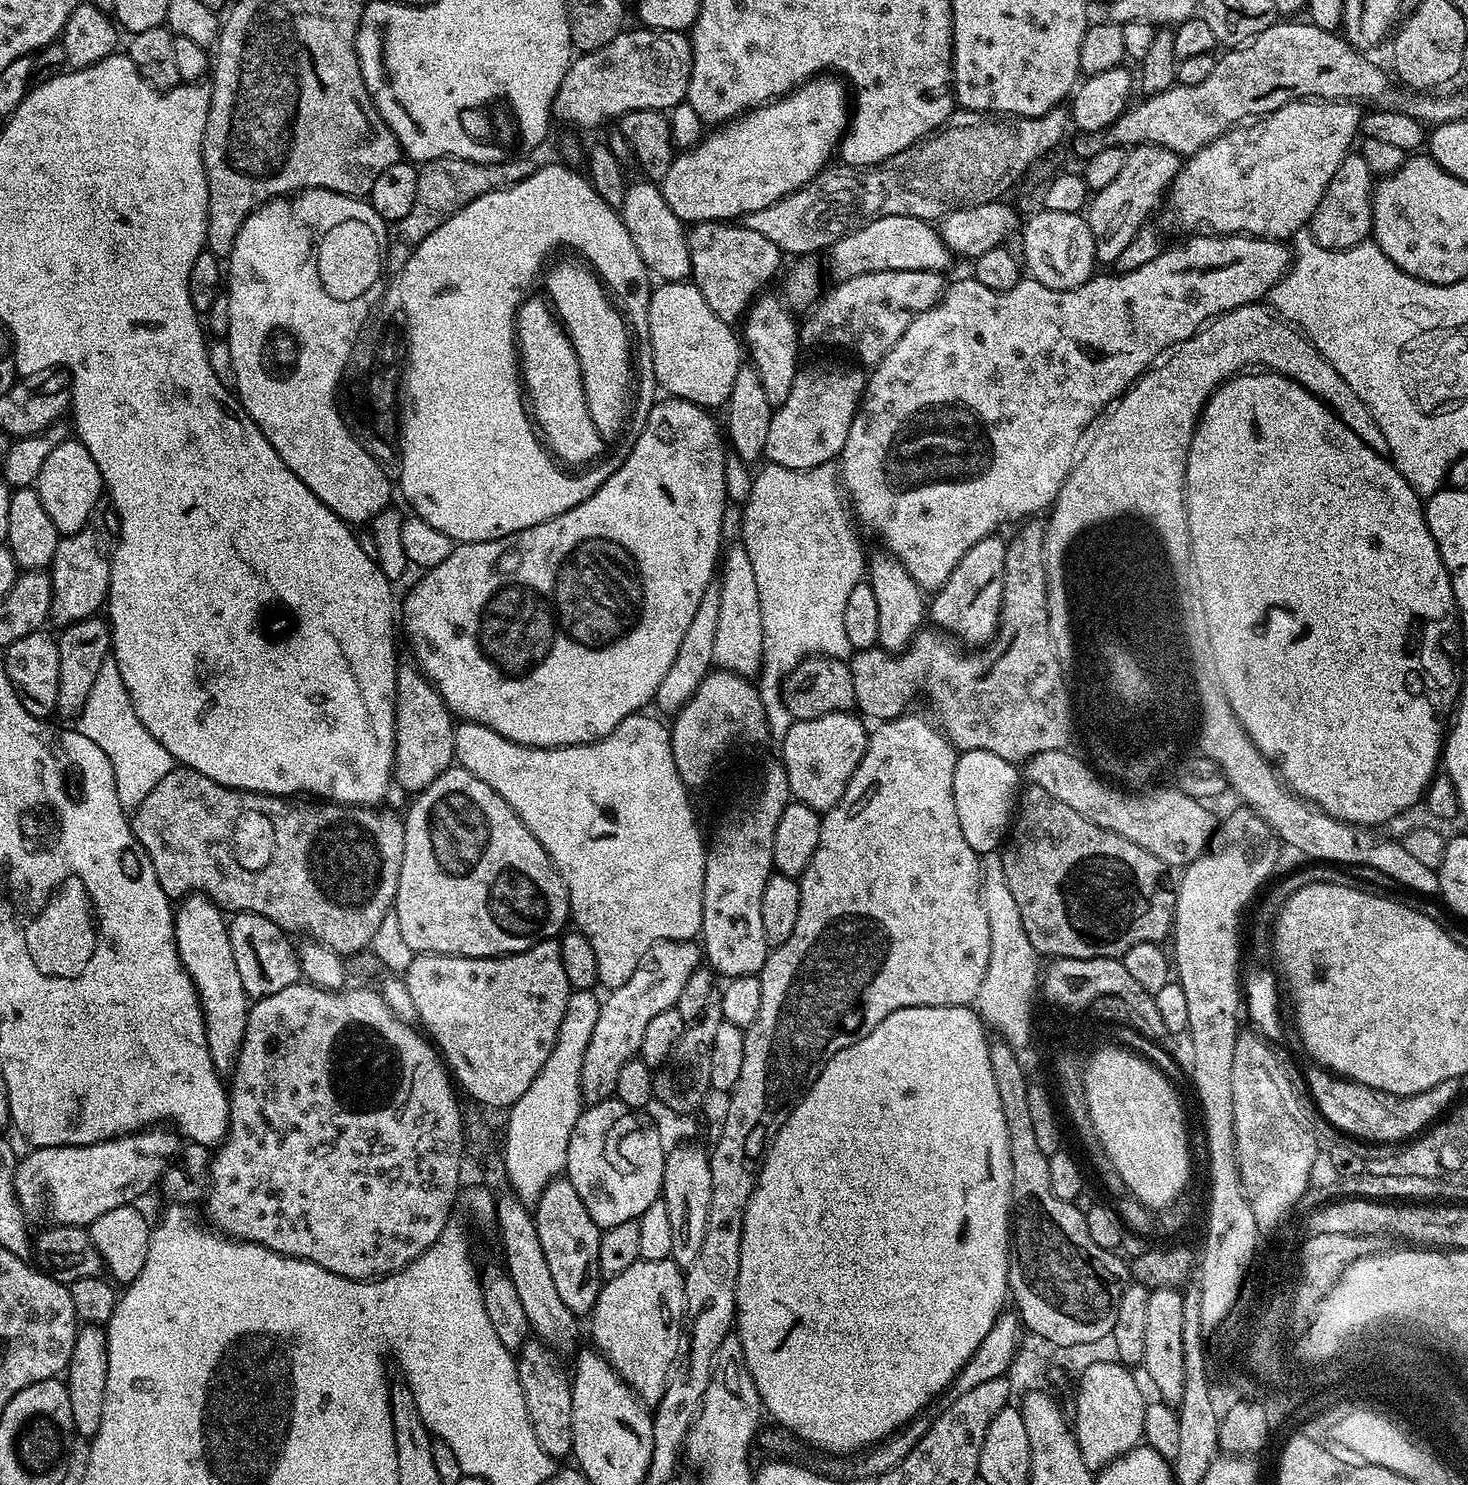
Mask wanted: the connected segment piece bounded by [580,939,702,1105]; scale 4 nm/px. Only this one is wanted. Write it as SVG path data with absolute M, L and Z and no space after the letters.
M691 939L659 940L646 950L646 954L642 954L634 974L630 974L622 986L611 989L608 997L605 995L601 999L598 1022L594 1026L594 1034L590 1034L586 1056L582 1058L580 1098L585 1105L613 1099L618 1073L626 1062L637 1059L647 1024L662 1014L662 1010L676 1007L690 974L694 974L701 964L702 948L699 943Z

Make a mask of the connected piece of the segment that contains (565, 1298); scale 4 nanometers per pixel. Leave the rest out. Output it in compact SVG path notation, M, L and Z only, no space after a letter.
M557 1178L544 1187L534 1202L534 1215L538 1242L542 1242L542 1255L546 1257L550 1275L566 1310L588 1314L600 1293L602 1277L598 1266L598 1242L602 1229L590 1218L590 1210L578 1198L567 1178Z

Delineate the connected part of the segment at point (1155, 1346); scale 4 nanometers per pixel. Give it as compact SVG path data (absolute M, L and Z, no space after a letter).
M1154 1288L1146 1302L1146 1354L1142 1365L1148 1371L1161 1401L1179 1405L1186 1386L1186 1366L1182 1354L1182 1322L1184 1321L1184 1292L1176 1288Z

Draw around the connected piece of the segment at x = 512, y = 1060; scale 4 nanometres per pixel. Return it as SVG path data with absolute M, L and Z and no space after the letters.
M559 939L543 940L530 946L524 952L514 952L506 956L466 958L465 956L443 956L426 952L413 955L411 959L408 969L402 972L402 978L406 982L406 990L410 990L410 999L414 1002L416 1020L419 1027L430 1037L431 1043L438 1049L445 1065L450 1069L455 1083L461 1089L464 1087L478 1103L485 1104L488 1108L501 1108L501 1110L511 1108L514 1102L518 1102L518 1098L522 1098L522 1094L526 1094L530 1082L534 1082L534 1078L538 1078L538 1070L542 1070L546 1058L550 1058L550 1050L554 1050L554 1042L558 1038L562 1026L562 1014L566 1014L566 1002L570 995L570 989L566 970L562 966Z

